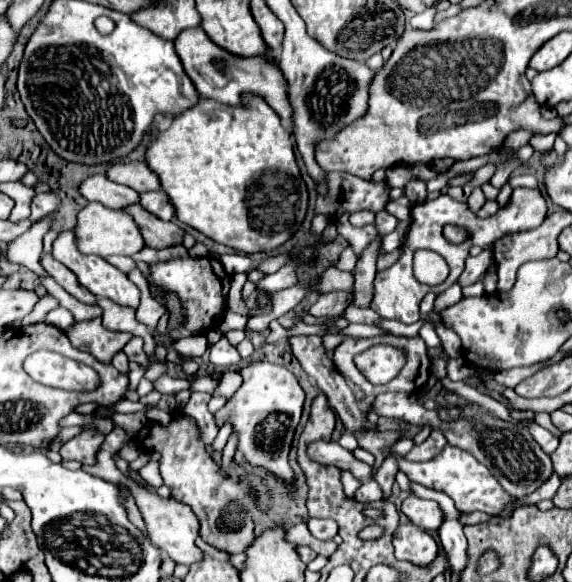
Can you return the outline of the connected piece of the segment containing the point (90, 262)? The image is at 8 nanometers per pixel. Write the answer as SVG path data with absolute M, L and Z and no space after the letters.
M65 230L57 236L57 240L53 242L53 256L63 262L77 278L79 282L89 290L93 292L95 296L103 296L103 298L111 298L115 300L117 304L121 306L133 306L137 308L139 306L139 288L127 278L127 274L123 274L121 270L117 270L115 266L111 266L105 258L101 256L87 256L87 254L81 254L77 250L77 238L75 238L75 230Z

